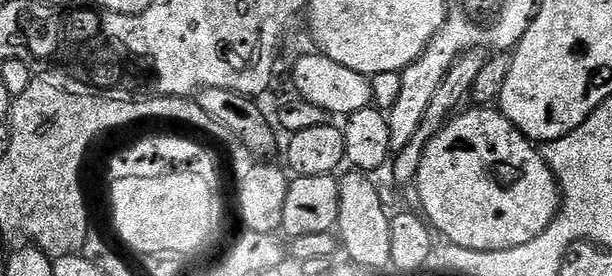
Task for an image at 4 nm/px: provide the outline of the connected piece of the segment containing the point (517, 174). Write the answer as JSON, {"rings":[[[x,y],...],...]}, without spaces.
{"rings":[[[472,106],[469,109],[469,112],[461,111],[459,114],[453,115],[452,119],[444,125],[444,129],[424,148],[422,162],[418,166],[418,174],[414,181],[414,189],[416,188],[417,194],[420,195],[420,204],[424,207],[423,215],[437,233],[440,231],[445,236],[444,240],[447,243],[457,244],[465,247],[466,250],[502,251],[510,250],[514,246],[526,246],[526,242],[538,238],[538,234],[542,234],[542,230],[546,230],[546,226],[550,226],[550,222],[560,209],[560,187],[556,185],[556,175],[545,162],[543,151],[527,136],[523,136],[499,110],[492,106]]]}

